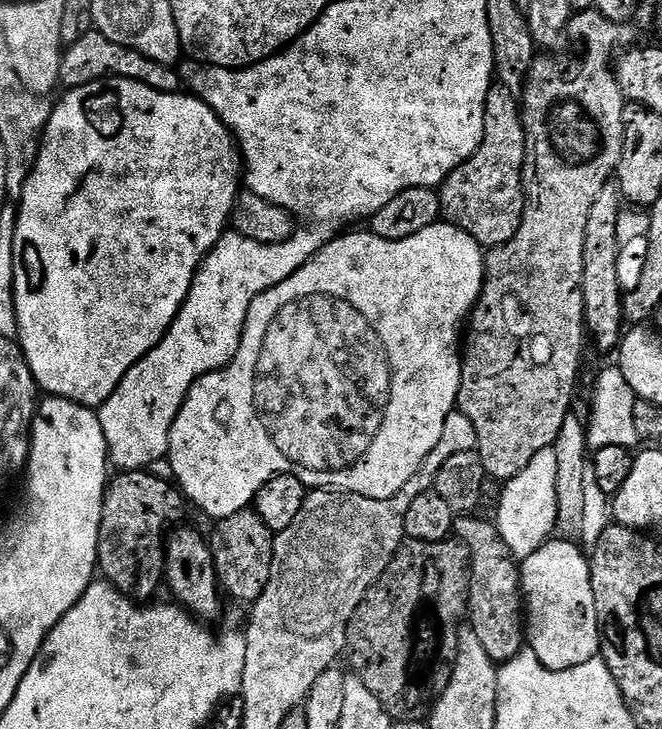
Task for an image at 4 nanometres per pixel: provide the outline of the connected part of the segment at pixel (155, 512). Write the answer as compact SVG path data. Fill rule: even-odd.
M148 470L120 472L111 477L104 489L100 541L99 571L103 579L137 602L148 602L165 583L164 541L170 529L184 516L186 497L171 479L151 476Z

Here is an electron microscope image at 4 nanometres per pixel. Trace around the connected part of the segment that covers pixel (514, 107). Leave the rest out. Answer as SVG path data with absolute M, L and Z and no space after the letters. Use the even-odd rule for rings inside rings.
M493 83L486 94L484 133L478 150L444 179L438 191L443 219L458 230L466 230L481 248L497 248L518 234L526 199L526 145L517 93L506 90L502 83Z

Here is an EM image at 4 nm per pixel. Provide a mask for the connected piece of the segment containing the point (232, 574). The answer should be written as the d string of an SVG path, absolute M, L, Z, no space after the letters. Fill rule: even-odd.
M255 510L230 514L230 518L219 521L210 532L210 543L214 554L214 566L220 579L221 589L228 592L245 606L255 604L256 599L266 590L274 562L274 534L262 522Z

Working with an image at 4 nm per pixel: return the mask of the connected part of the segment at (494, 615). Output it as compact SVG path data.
M460 518L454 524L455 535L472 551L466 616L474 634L478 634L478 642L482 642L492 660L512 660L526 644L526 612L522 607L520 569L512 553L501 542L495 523L472 519L476 518Z

